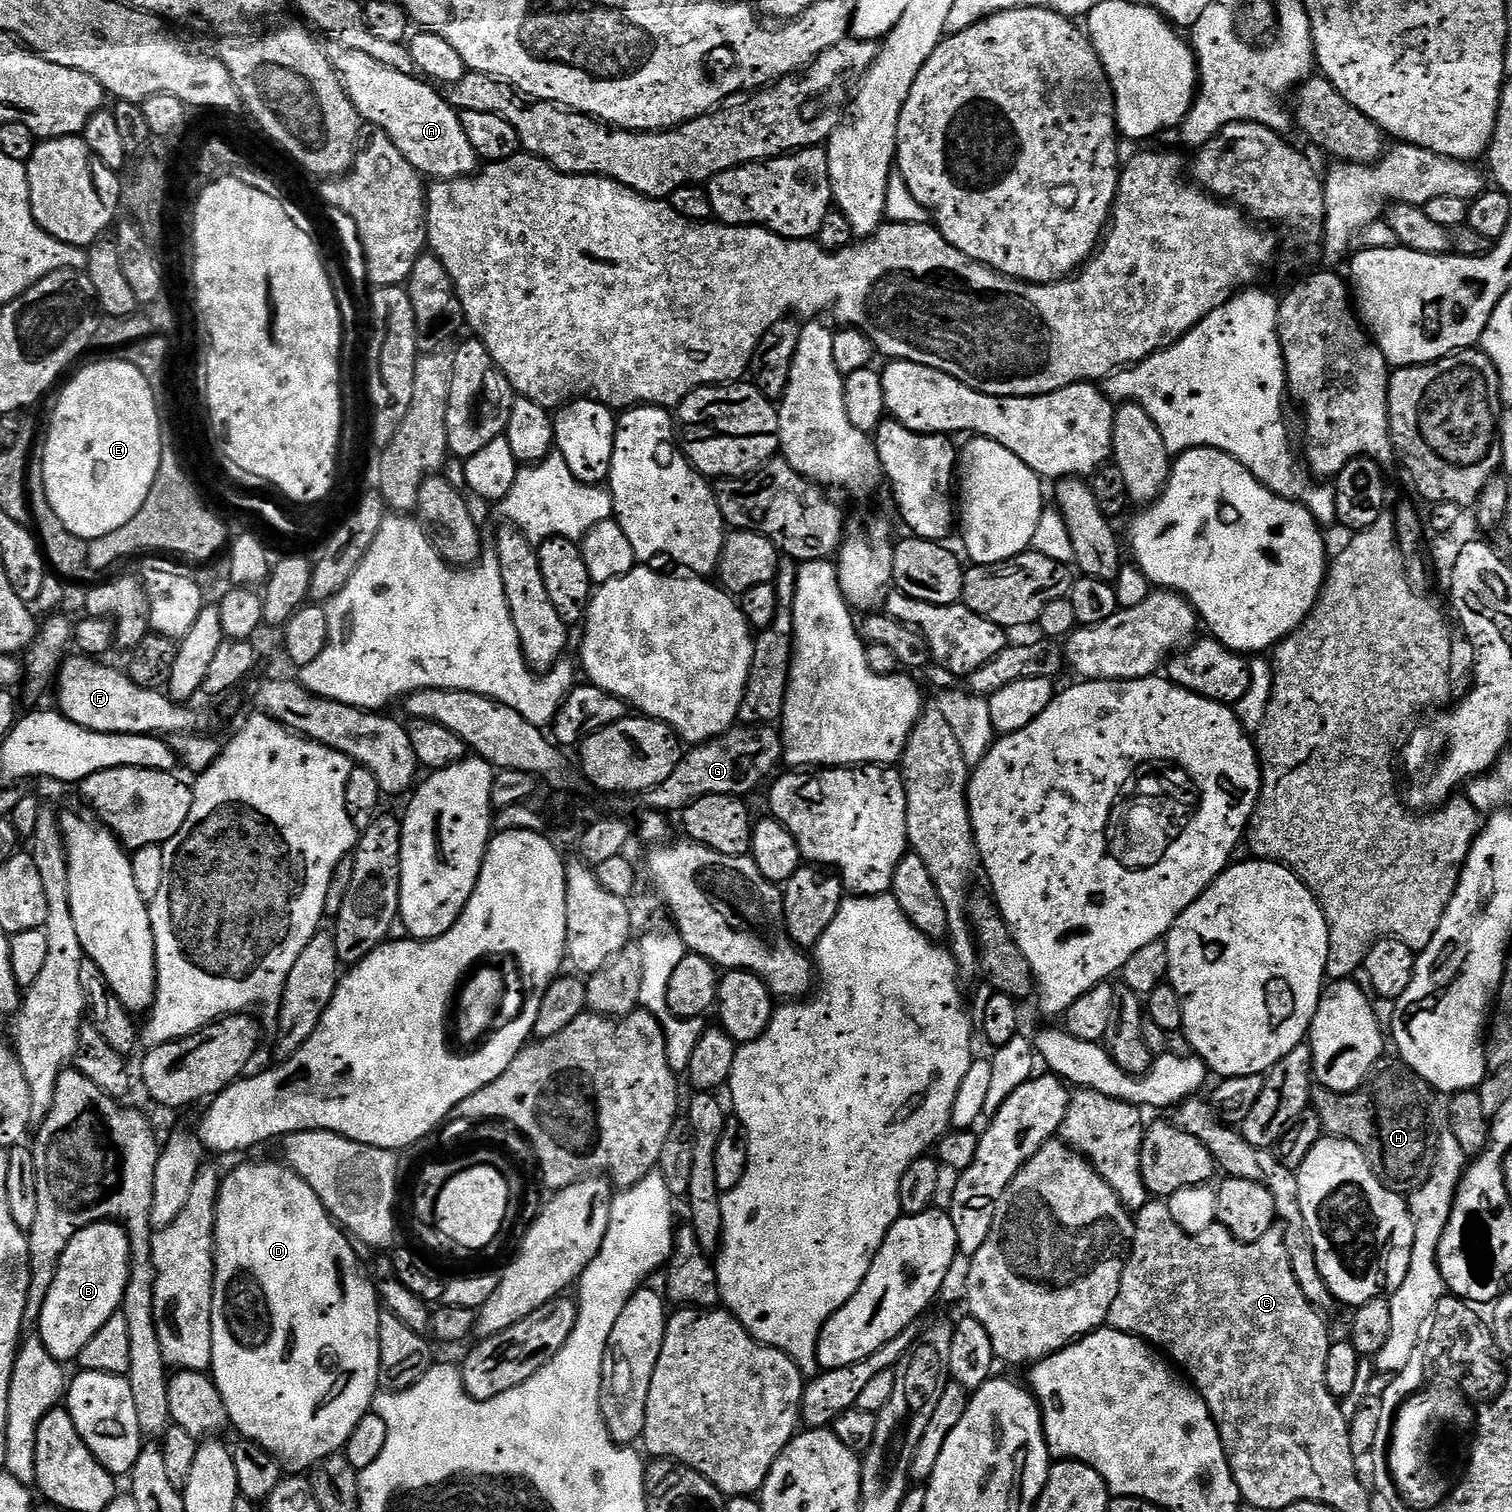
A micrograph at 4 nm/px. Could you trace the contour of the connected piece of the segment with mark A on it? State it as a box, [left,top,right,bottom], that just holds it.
[330,46,478,180]

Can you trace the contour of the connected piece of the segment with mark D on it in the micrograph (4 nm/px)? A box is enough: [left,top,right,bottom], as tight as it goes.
[210,1163,382,1470]

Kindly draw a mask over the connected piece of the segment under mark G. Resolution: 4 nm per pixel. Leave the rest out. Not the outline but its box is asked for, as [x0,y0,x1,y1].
[643,725,784,814]

